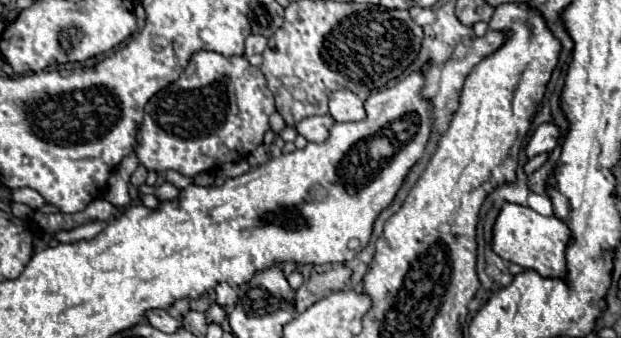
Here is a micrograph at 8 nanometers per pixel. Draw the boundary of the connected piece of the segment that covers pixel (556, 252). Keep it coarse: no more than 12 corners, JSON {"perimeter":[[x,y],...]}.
{"perimeter":[[503,204],[493,250],[525,270],[567,280],[569,226]]}

